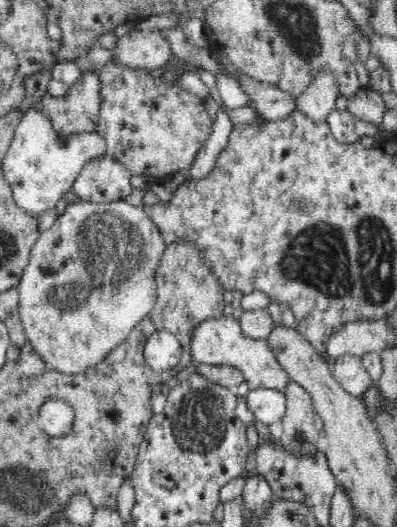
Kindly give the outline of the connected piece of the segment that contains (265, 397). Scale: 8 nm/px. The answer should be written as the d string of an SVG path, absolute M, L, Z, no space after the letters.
M256 387L247 395L247 407L265 425L274 424L284 418L286 410L285 392L273 388Z

